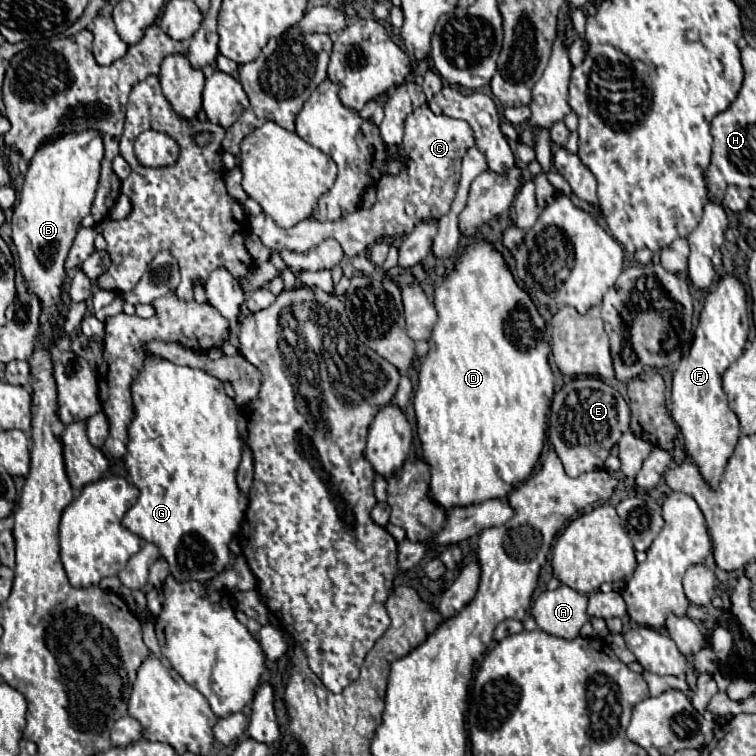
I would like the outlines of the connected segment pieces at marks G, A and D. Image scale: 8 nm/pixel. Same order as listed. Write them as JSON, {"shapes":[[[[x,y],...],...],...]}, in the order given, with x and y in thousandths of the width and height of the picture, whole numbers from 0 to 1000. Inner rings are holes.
{"shapes":[[[[209,470],[193,475],[190,488],[175,509],[175,530],[177,554],[169,565],[172,583],[164,612],[185,655],[164,681],[161,694],[209,724],[212,737],[222,745],[225,761],[235,771],[275,771],[304,745],[302,721],[317,700],[328,671],[328,660],[323,660],[312,639],[320,594],[320,578],[312,567],[315,536],[296,520],[296,509],[280,496],[272,496],[272,491],[238,485]]],[[[741,774],[733,782],[720,782],[704,803],[704,813],[712,829],[722,837],[759,845],[767,837],[767,829],[778,821],[778,790],[749,774]]],[[[630,319],[624,321],[608,340],[608,345],[601,351],[601,358],[595,358],[585,377],[577,382],[574,388],[574,403],[577,403],[577,411],[579,411],[579,427],[571,438],[571,446],[569,446],[569,464],[566,470],[561,472],[558,483],[556,483],[556,499],[553,499],[553,515],[546,524],[546,538],[550,544],[550,557],[553,557],[553,581],[556,581],[556,589],[558,589],[558,602],[561,602],[561,610],[566,612],[569,618],[569,644],[566,644],[566,657],[579,665],[585,673],[598,673],[598,671],[619,671],[619,668],[630,668],[630,665],[640,665],[646,660],[656,660],[656,657],[669,657],[675,649],[680,649],[685,644],[685,639],[690,639],[693,634],[701,631],[701,626],[706,623],[709,612],[712,612],[712,604],[717,599],[717,591],[720,591],[720,581],[722,581],[722,546],[730,536],[730,525],[733,525],[733,496],[730,496],[730,488],[728,488],[728,480],[725,480],[725,470],[728,470],[728,454],[720,443],[720,422],[712,417],[712,409],[709,403],[701,398],[698,388],[690,385],[677,361],[672,358],[664,337],[659,332],[651,329],[651,324],[646,324],[643,319]],[[683,406],[690,406],[698,419],[701,419],[701,427],[704,433],[709,435],[709,454],[698,462],[685,462],[667,440],[667,433],[675,422],[675,414],[683,409]]]]}

